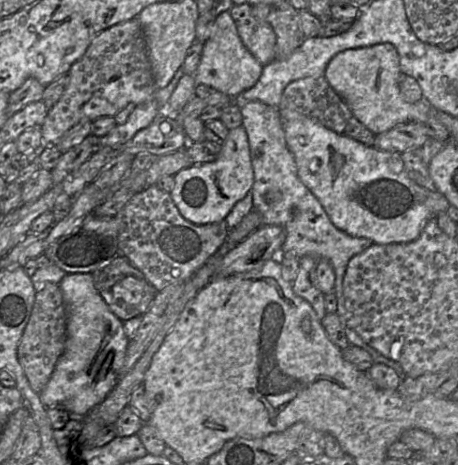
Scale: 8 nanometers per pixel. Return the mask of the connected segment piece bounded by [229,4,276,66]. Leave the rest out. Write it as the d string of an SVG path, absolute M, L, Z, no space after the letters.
M233 4L229 12L245 47L262 66L271 63L275 59L276 44L271 25L254 17L249 4Z

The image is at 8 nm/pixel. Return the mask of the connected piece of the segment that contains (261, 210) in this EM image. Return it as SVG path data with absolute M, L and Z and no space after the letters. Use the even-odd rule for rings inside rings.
M240 96L235 97L234 100L239 105L242 114L242 126L247 134L251 164L254 171L254 181L251 188L253 209L261 215L262 225L280 226L286 234L279 255L291 253L298 259L303 256L327 259L333 266L335 273L336 313L349 343L366 350L371 355L374 363L391 367L400 379L407 377L399 363L384 357L363 341L352 327L345 308L342 283L347 264L354 255L366 250L373 242L367 238L350 236L337 228L329 219L317 197L302 183L298 177L296 162L286 144L278 107L270 106L258 100L242 102ZM270 189L281 192L281 199L267 202L265 195Z

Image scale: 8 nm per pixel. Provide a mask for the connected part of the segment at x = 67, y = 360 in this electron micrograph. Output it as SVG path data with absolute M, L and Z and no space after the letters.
M91 273L67 274L60 281L59 287L67 313L67 339L64 352L58 359L48 383L38 395L43 406L60 406L72 417L83 418L105 400L119 380L129 339L124 333L123 321L114 315L96 290Z

